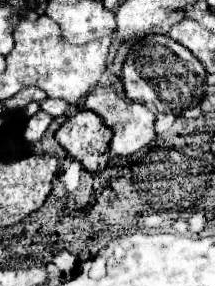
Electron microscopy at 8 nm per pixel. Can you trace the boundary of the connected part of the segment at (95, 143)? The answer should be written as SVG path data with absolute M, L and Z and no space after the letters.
M87 108L79 110L55 132L57 142L89 172L99 172L107 166L111 136L111 128Z

